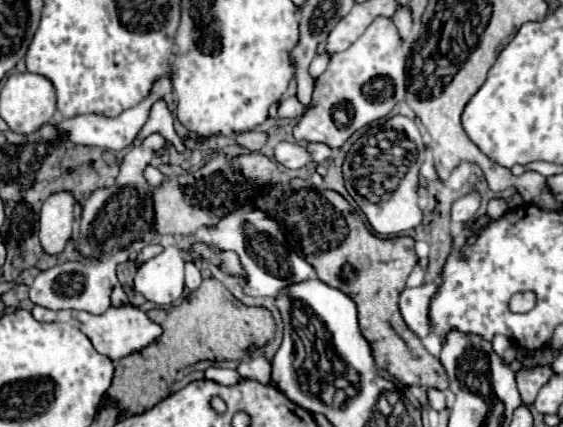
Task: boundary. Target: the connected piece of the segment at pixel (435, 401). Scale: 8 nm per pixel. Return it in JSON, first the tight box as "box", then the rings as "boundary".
{"box":[428,390,446,410],"boundary":[[[428,390],[428,402],[430,402],[430,406],[434,408],[434,410],[444,410],[446,408],[446,396],[440,392],[440,390]]]}

